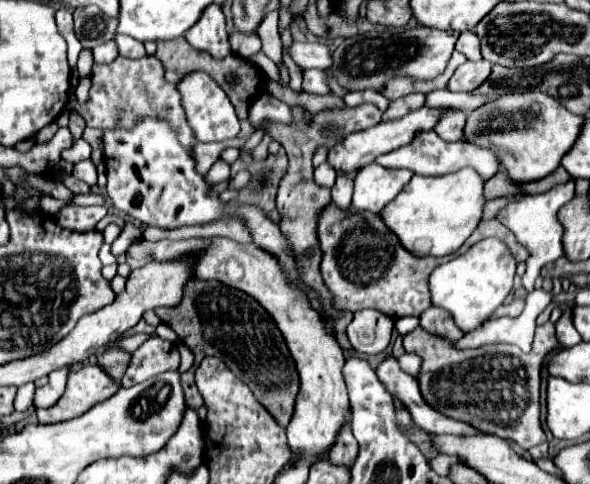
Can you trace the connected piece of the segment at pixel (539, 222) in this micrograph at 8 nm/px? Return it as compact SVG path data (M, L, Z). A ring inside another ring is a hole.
M570 179L562 185L556 185L544 193L538 193L538 195L526 195L526 199L520 199L520 201L504 207L496 217L498 221L502 221L502 225L506 225L516 235L516 241L520 245L524 245L530 253L530 257L526 259L528 269L526 269L526 275L522 277L522 287L528 293L535 290L540 269L550 261L556 261L558 257L562 257L562 225L558 223L556 213L572 197L574 197L574 179Z

